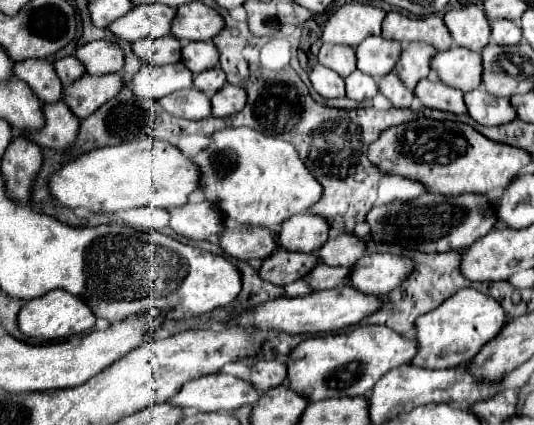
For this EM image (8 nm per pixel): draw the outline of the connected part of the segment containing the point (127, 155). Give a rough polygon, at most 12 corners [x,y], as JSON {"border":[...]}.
{"border":[[167,141],[101,147],[49,177],[69,209],[181,207],[199,171]]}

